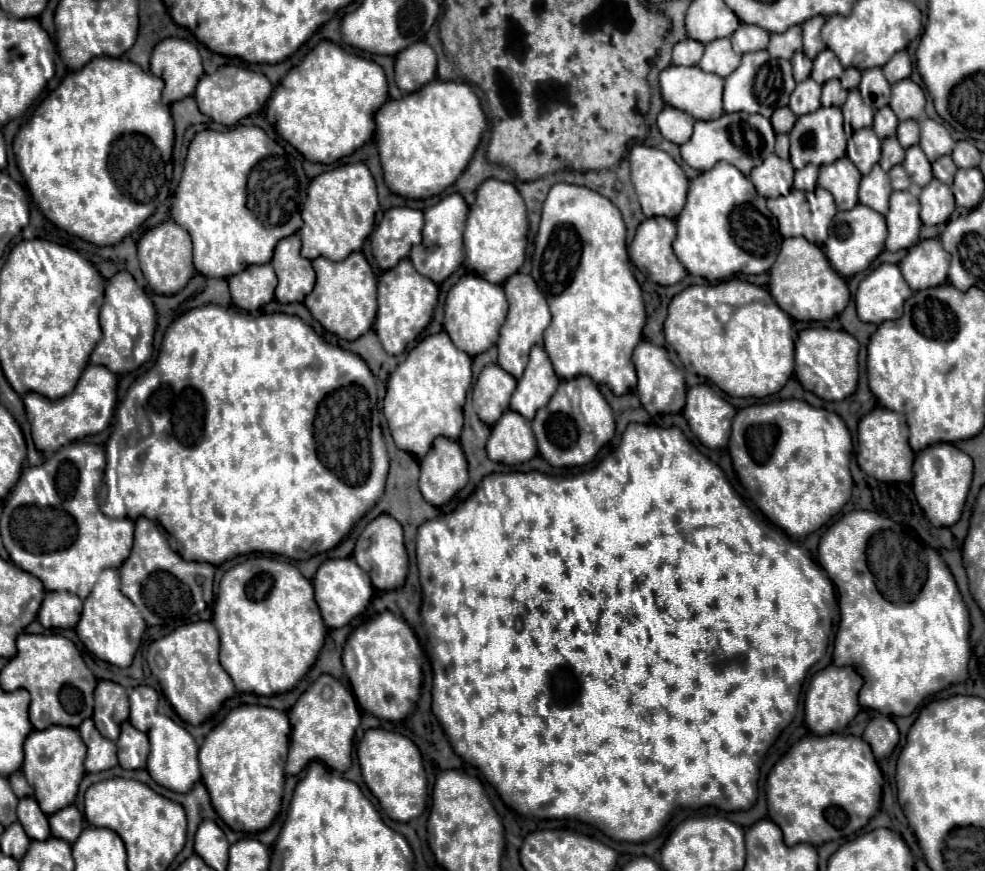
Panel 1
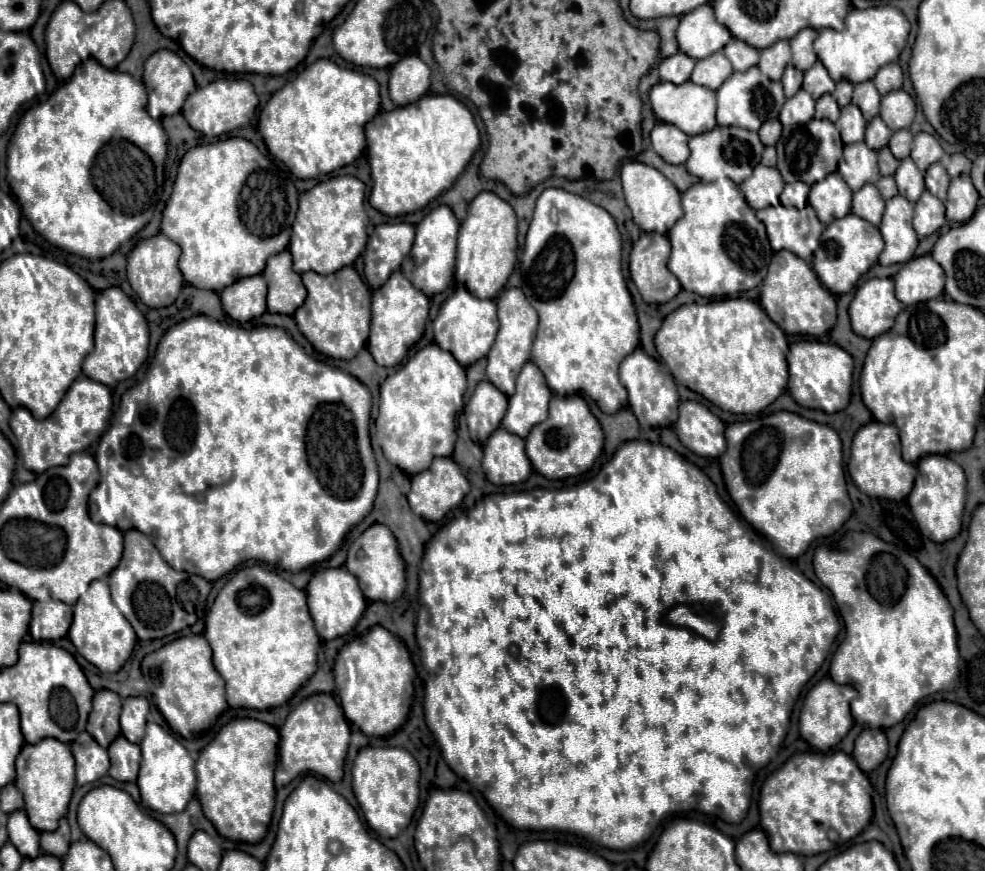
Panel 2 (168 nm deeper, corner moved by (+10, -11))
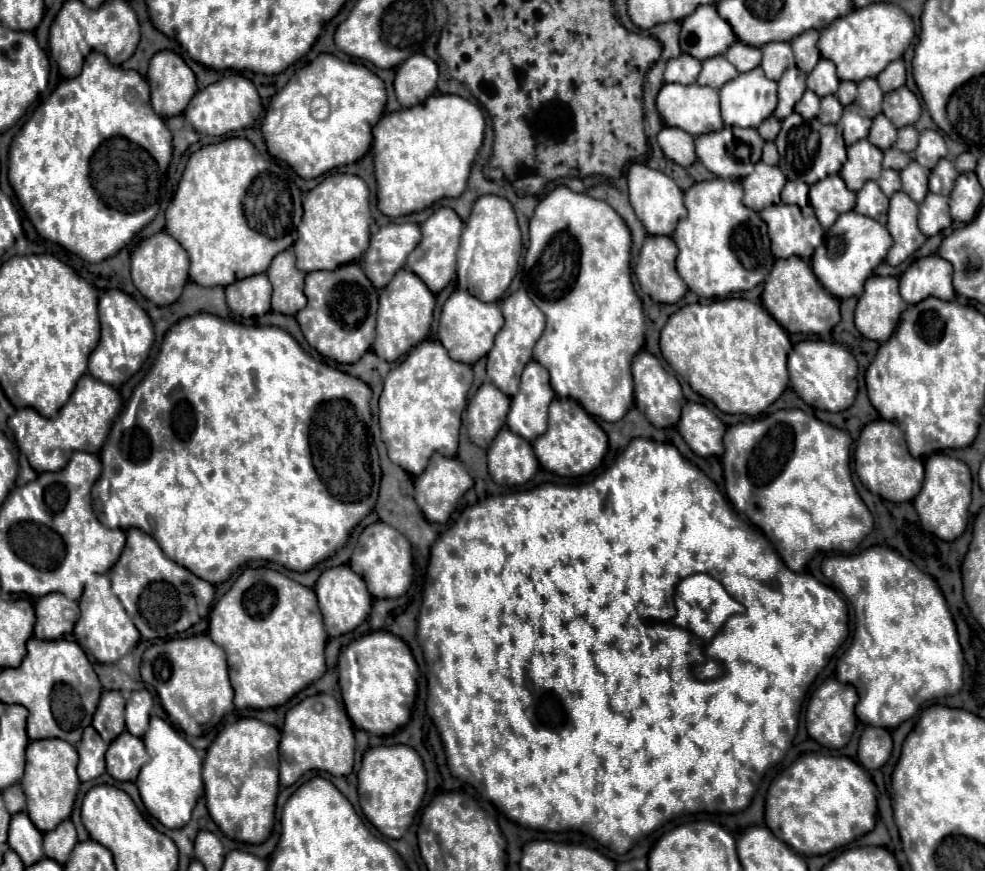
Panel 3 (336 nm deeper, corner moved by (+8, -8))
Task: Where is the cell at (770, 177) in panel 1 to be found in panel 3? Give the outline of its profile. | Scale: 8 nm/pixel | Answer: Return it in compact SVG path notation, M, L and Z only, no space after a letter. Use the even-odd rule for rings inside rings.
M759 161L755 165L755 171L743 179L743 189L745 189L745 205L749 205L755 211L761 211L767 205L781 203L779 195L785 185L787 177L781 173L779 167L765 165Z

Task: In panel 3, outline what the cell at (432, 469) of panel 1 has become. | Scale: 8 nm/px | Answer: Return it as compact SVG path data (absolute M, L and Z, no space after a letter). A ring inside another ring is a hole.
M435 453L429 459L429 465L425 469L425 473L421 473L419 477L415 477L415 501L421 507L423 515L431 521L431 523L447 523L451 511L455 509L457 501L465 495L465 491L469 491L473 487L473 479L467 473L465 465L455 459L455 457L443 457L439 453Z

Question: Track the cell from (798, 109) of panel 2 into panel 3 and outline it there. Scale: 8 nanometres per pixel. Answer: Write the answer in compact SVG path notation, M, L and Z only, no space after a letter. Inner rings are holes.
M805 91L801 101L795 105L795 113L799 113L805 119L813 119L819 115L819 97L813 91Z

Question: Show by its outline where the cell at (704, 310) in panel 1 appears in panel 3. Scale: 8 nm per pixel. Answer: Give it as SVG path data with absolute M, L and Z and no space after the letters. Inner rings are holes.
M721 299L709 305L693 303L673 313L659 341L665 361L695 393L713 401L725 413L763 413L787 387L789 335L763 305L749 299Z

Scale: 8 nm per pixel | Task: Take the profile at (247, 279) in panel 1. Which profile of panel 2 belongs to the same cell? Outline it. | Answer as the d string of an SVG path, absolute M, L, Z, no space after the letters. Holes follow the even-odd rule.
M261 274L243 278L221 292L223 310L237 322L259 318L267 310L267 282Z

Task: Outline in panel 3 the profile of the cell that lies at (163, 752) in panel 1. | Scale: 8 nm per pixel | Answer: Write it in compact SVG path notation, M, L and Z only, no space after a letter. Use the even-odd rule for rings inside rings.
M151 717L149 731L145 733L143 743L149 753L149 761L141 767L141 773L137 777L143 805L165 827L183 827L191 819L191 811L203 793L201 757L169 723L159 717Z

